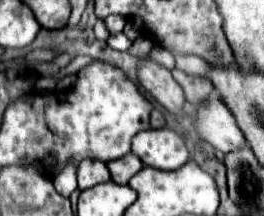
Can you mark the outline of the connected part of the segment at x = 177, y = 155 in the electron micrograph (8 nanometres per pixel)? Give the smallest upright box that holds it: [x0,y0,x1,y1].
[132,128,190,170]

